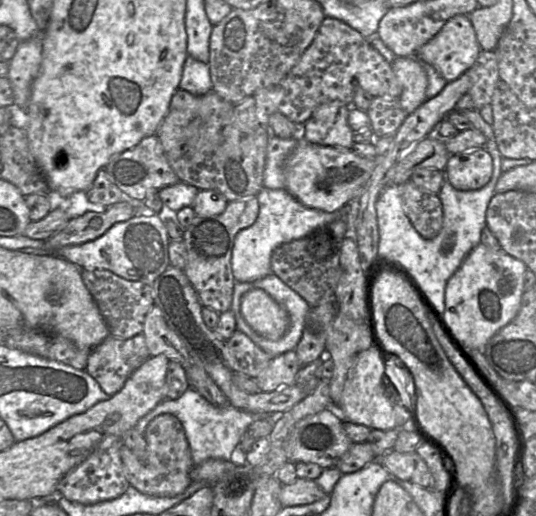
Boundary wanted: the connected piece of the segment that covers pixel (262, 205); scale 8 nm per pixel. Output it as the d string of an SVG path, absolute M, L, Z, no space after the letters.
M262 187L256 197L259 204L257 219L251 226L240 230L234 239L231 269L236 282L254 282L272 273L271 255L277 246L300 239L338 218L338 212L325 212L303 205L286 189Z

